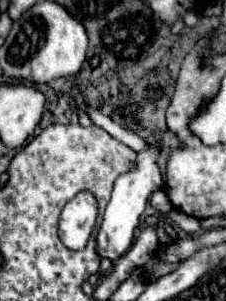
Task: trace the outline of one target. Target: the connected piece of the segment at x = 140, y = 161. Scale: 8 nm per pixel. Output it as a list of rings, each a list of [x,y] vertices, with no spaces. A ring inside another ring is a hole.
[[[149,147],[149,149],[145,149],[143,153],[137,155],[137,167],[133,171],[129,171],[129,173],[123,173],[115,181],[111,201],[109,201],[109,205],[105,209],[105,217],[103,217],[99,235],[97,235],[97,251],[99,251],[101,257],[117,261],[131,249],[131,245],[135,241],[135,229],[139,225],[141,213],[147,207],[149,195],[153,191],[157,191],[157,189],[165,189],[165,179],[161,175],[159,165],[157,165],[157,151]]]

